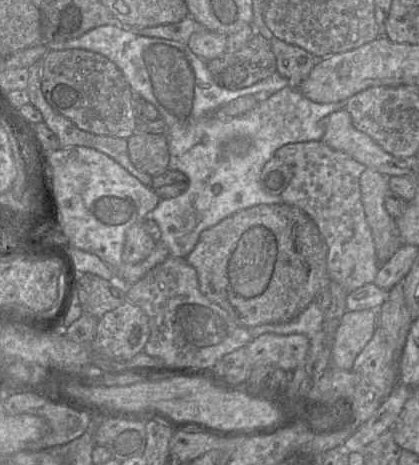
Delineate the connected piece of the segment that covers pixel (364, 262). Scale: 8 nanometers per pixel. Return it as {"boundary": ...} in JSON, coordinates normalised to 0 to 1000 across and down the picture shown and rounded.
{"boundary":[[[766,301],[675,312],[654,335],[697,366],[697,383],[668,428],[678,439],[716,449],[757,488],[783,533],[788,602],[814,613],[828,630],[890,611],[907,570],[862,434],[857,385],[874,359]]]}

